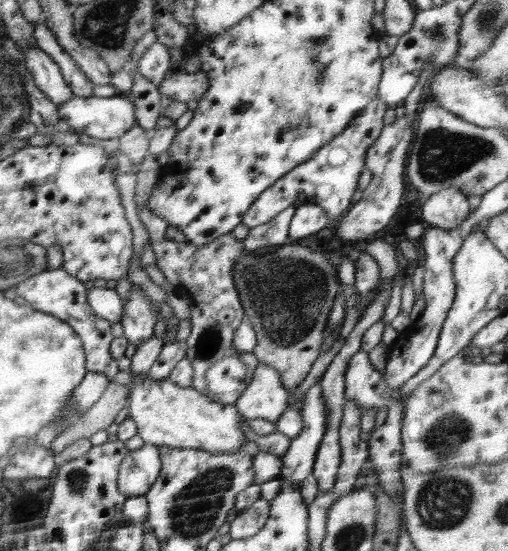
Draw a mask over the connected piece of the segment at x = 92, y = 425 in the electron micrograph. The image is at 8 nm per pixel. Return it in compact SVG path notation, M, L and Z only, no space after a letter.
M111 382L106 392L94 408L85 414L84 419L74 427L70 427L52 444L52 451L61 454L66 448L84 438L106 430L110 425L121 422L126 413L126 398L130 387Z

